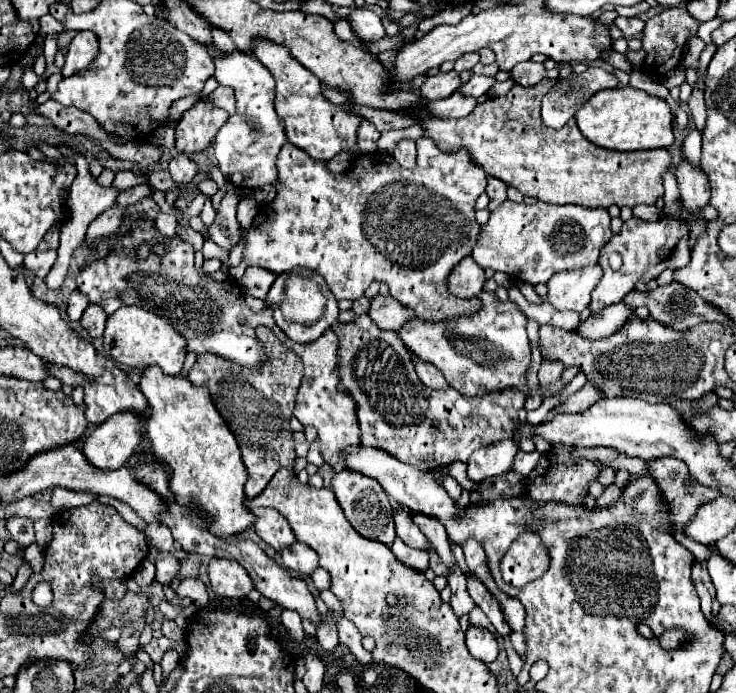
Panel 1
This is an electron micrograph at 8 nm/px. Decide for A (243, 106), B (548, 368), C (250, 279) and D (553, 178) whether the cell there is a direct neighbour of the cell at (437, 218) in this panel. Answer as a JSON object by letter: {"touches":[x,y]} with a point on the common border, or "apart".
{"A":{"touches":[276,163]},"B":"apart","C":{"touches":[264,268]},"D":{"touches":[456,152]}}

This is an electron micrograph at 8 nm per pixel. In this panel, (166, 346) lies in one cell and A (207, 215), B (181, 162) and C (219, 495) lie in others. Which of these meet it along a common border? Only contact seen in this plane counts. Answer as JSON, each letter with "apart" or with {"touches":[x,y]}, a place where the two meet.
{"A":"apart","B":"apart","C":{"touches":[161,370]}}

